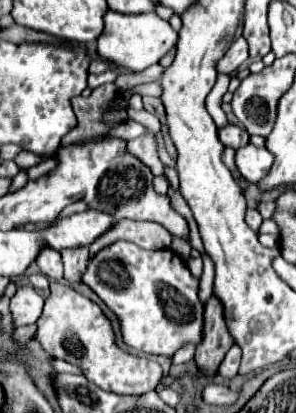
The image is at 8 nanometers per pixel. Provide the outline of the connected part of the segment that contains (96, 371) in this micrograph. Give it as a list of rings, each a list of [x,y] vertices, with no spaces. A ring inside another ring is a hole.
[[[50,284],[50,296],[46,298],[44,312],[36,324],[36,340],[42,344],[42,348],[54,358],[78,364],[84,370],[84,376],[102,390],[126,396],[140,396],[154,390],[162,378],[162,368],[158,362],[126,354],[114,344],[114,332],[108,318],[92,300],[76,292],[70,284]]]

